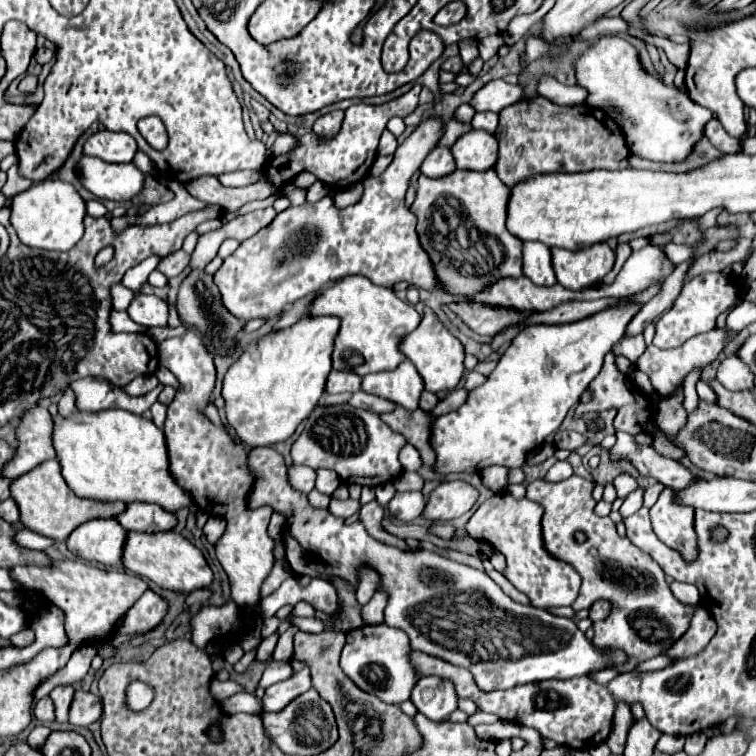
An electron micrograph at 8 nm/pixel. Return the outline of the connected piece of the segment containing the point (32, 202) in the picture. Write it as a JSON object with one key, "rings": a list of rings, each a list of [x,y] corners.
{"rings":[[[57,178],[33,184],[29,190],[13,196],[11,200],[11,224],[17,230],[19,240],[27,246],[41,250],[71,250],[83,238],[85,216],[87,210],[81,194],[75,190],[73,184],[67,184]]]}

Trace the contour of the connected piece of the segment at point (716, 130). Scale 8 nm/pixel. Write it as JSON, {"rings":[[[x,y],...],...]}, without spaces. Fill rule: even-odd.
{"rings":[[[709,122],[709,124],[705,124],[703,134],[705,134],[705,136],[709,138],[709,142],[711,142],[717,150],[721,150],[723,154],[735,154],[735,152],[741,150],[739,140],[733,138],[733,136],[729,136],[719,122]]]}

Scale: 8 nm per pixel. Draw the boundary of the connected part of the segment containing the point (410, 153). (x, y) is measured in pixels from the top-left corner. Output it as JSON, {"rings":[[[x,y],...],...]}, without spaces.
{"rings":[[[429,118],[421,122],[417,130],[399,144],[389,168],[377,178],[369,176],[362,181],[365,192],[357,204],[337,208],[333,196],[327,194],[319,202],[307,202],[279,212],[259,234],[241,242],[213,276],[223,306],[245,322],[253,318],[277,318],[283,308],[297,298],[321,290],[325,284],[345,274],[367,276],[373,284],[385,288],[393,288],[397,282],[405,280],[425,290],[437,290],[431,260],[421,248],[415,232],[417,218],[405,208],[403,198],[411,176],[435,148],[439,134],[439,120]]]}

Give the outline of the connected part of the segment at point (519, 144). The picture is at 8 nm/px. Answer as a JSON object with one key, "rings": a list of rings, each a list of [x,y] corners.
{"rings":[[[537,96],[531,100],[519,100],[499,112],[499,126],[495,132],[499,142],[499,160],[495,164],[495,172],[503,184],[513,188],[515,184],[535,176],[535,174],[551,174],[551,172],[587,172],[595,168],[605,170],[623,170],[629,168],[631,150],[625,142],[623,132],[617,122],[611,120],[603,110],[591,106],[559,106],[551,100]]]}

